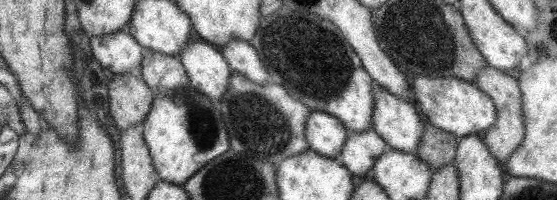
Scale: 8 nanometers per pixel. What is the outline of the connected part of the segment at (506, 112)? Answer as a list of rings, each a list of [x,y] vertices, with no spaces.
[[[487,64],[485,68],[481,68],[477,72],[477,76],[475,76],[472,83],[488,94],[496,107],[497,120],[493,122],[493,127],[487,128],[482,135],[484,136],[485,145],[488,146],[489,153],[503,164],[509,159],[509,154],[513,153],[517,146],[521,144],[521,140],[524,139],[525,135],[524,115],[522,113],[523,95],[520,93],[519,82],[515,77],[508,76],[501,70]]]

